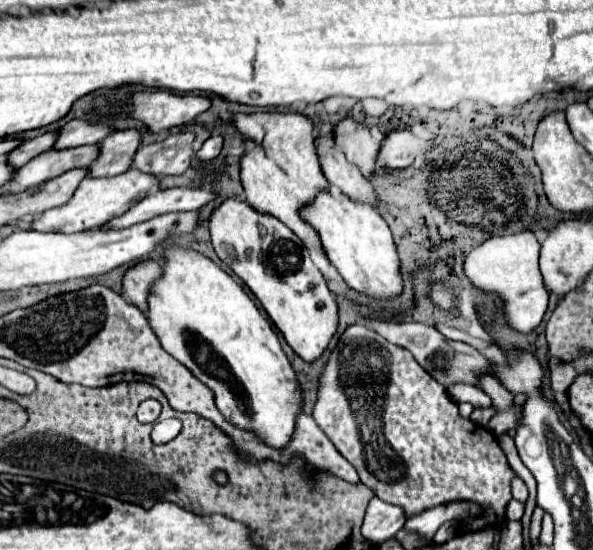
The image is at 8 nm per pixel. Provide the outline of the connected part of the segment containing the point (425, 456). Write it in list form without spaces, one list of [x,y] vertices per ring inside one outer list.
[[[362,323],[350,325],[332,349],[318,377],[318,399],[312,417],[338,447],[342,457],[356,467],[360,481],[374,489],[378,499],[404,507],[406,517],[446,501],[466,499],[486,507],[484,517],[470,517],[466,521],[466,531],[504,523],[504,509],[512,499],[510,483],[516,473],[508,465],[498,439],[486,427],[460,417],[458,405],[450,399],[444,385],[426,373],[410,351],[386,341]]]

